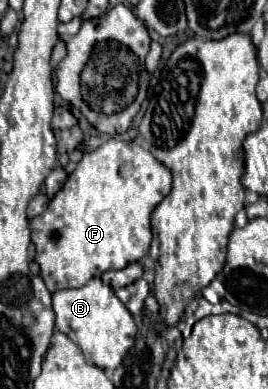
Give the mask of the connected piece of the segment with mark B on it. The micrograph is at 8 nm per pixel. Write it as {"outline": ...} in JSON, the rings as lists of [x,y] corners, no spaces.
{"outline":[[[99,278],[89,280],[83,288],[57,290],[53,294],[53,310],[57,316],[55,328],[67,334],[81,348],[83,356],[97,368],[115,370],[123,362],[129,348],[135,344],[137,326],[131,312]]]}

